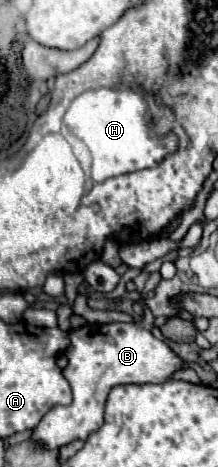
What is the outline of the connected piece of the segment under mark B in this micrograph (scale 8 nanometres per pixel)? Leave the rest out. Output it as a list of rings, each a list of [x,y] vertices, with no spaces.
[[[145,300],[142,306],[145,313],[140,322],[102,324],[102,326],[86,324],[70,332],[70,348],[66,350],[68,366],[64,368],[62,374],[70,382],[72,404],[54,406],[34,428],[30,436],[34,438],[34,442],[42,442],[42,446],[58,450],[74,440],[86,440],[104,422],[104,402],[112,386],[164,382],[172,376],[174,370],[186,366],[186,362],[182,362],[162,340],[152,336],[154,316]]]

